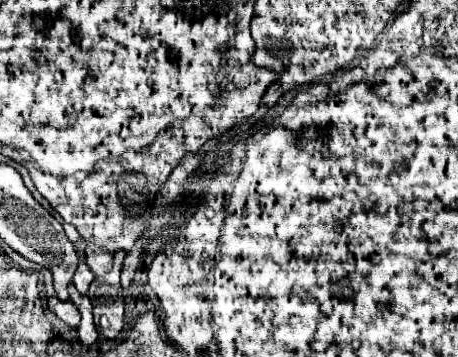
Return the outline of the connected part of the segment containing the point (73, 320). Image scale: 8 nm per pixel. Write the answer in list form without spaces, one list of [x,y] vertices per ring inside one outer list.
[[[51,296],[48,298],[48,306],[63,322],[67,322],[69,326],[77,326],[79,324],[79,320],[81,320],[81,316],[79,316],[79,310],[77,310],[77,306],[71,302],[71,300],[67,300],[67,302],[63,302],[63,300],[59,300],[57,296]]]

